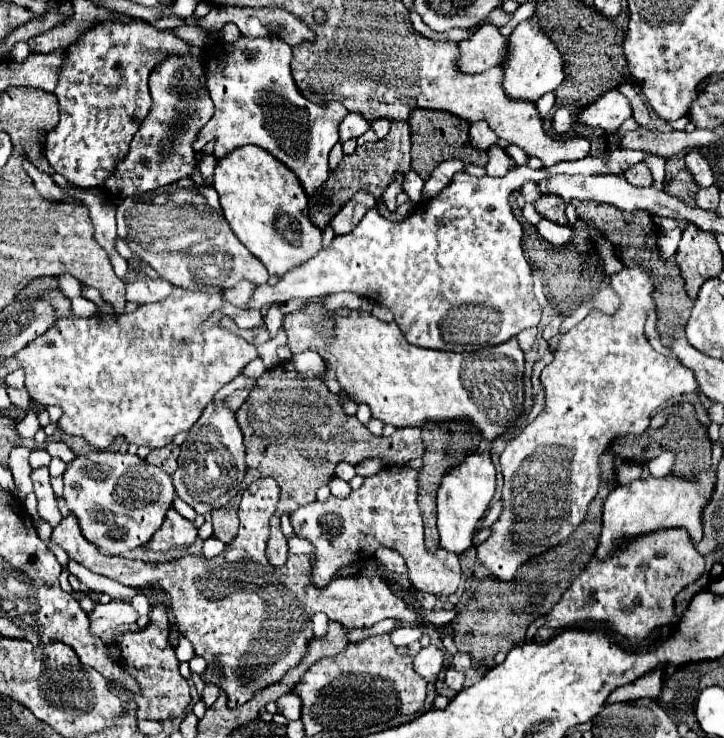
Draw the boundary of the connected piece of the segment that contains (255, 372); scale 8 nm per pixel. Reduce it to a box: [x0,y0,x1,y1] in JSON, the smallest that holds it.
[244,358,266,379]

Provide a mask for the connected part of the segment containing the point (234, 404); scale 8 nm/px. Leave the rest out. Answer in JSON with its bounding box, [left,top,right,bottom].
[226,390,248,412]

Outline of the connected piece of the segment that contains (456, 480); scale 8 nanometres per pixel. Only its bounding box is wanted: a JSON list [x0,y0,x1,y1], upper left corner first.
[438,450,496,554]

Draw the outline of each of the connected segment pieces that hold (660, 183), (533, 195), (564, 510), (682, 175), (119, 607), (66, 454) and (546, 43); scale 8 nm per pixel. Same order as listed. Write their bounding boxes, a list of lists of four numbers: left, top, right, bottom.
[[646,156,664,190],[522,182,542,204],[476,266,698,582],[666,170,698,198],[90,600,140,636],[44,442,76,464],[500,16,564,102]]

